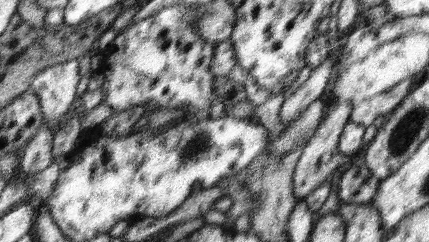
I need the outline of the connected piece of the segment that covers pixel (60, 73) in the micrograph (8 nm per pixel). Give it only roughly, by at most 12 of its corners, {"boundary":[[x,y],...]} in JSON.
{"boundary":[[78,58],[37,72],[30,91],[53,129],[78,104]]}

